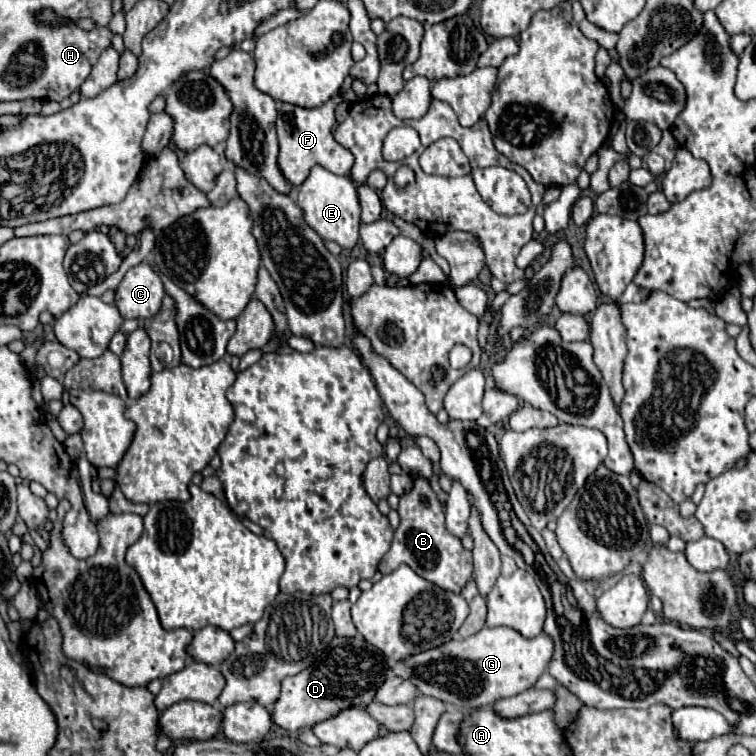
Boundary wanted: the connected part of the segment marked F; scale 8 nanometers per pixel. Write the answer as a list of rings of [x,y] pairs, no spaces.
[[[347,76],[339,94],[319,108],[299,108],[293,104],[279,104],[279,114],[277,114],[277,134],[279,134],[279,146],[281,146],[279,168],[295,188],[305,182],[305,178],[309,176],[309,170],[315,164],[321,164],[333,174],[349,174],[353,166],[353,154],[349,154],[349,150],[345,150],[339,142],[335,142],[331,128],[335,124],[335,108],[343,102],[343,94],[351,86],[351,82],[353,78]]]

